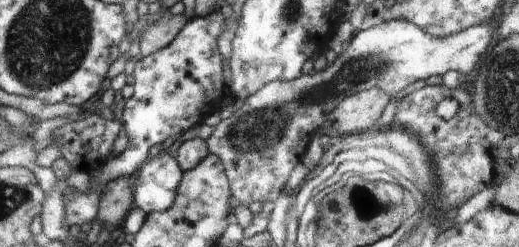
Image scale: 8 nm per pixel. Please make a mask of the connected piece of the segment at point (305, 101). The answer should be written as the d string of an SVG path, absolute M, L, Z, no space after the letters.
M407 20L384 21L371 29L356 31L348 48L320 73L301 74L290 82L269 82L256 91L240 109L220 115L218 125L205 141L209 154L216 155L223 164L233 201L244 206L250 202L274 203L281 195L294 167L301 162L311 137L342 99L371 88L380 89L388 96L396 95L416 81L444 75L448 71L457 71L466 77L474 71L474 65L492 41L493 32L494 23L488 23L468 27L450 37L436 37Z

